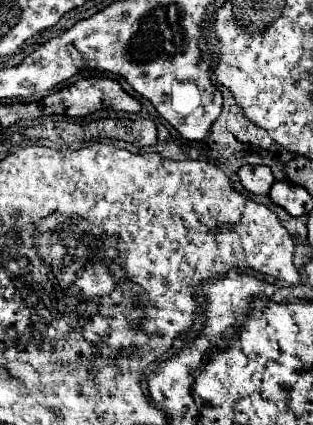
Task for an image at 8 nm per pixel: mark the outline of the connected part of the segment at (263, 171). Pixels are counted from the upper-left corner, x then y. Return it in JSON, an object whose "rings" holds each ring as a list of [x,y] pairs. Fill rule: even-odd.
{"rings":[[[245,164],[237,170],[237,176],[239,176],[241,184],[245,186],[245,190],[249,190],[253,194],[269,194],[269,190],[273,186],[273,174],[271,174],[269,166]]]}

